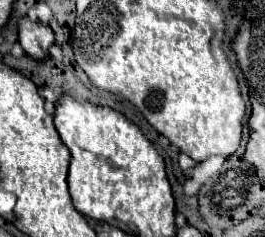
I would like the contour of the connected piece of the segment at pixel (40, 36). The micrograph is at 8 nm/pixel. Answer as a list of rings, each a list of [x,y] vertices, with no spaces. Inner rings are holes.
[[[27,17],[19,21],[19,43],[25,53],[35,61],[45,61],[49,57],[49,47],[53,45],[55,35],[51,27],[43,23],[33,23]]]

